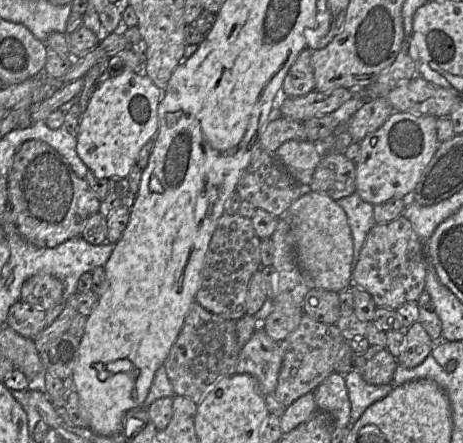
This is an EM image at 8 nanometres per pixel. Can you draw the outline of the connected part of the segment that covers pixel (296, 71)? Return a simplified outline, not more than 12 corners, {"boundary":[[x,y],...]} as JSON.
{"boundary":[[305,48],[282,86],[287,97],[315,90],[313,52]]}

